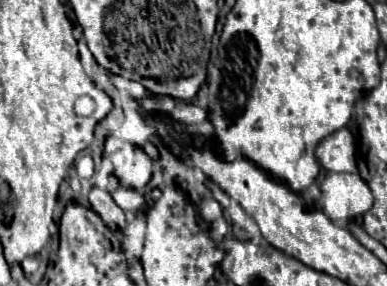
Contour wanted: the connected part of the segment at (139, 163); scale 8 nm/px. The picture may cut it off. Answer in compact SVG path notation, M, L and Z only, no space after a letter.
M107 137L103 145L103 157L113 163L113 177L125 189L141 191L151 179L153 161L139 145Z

